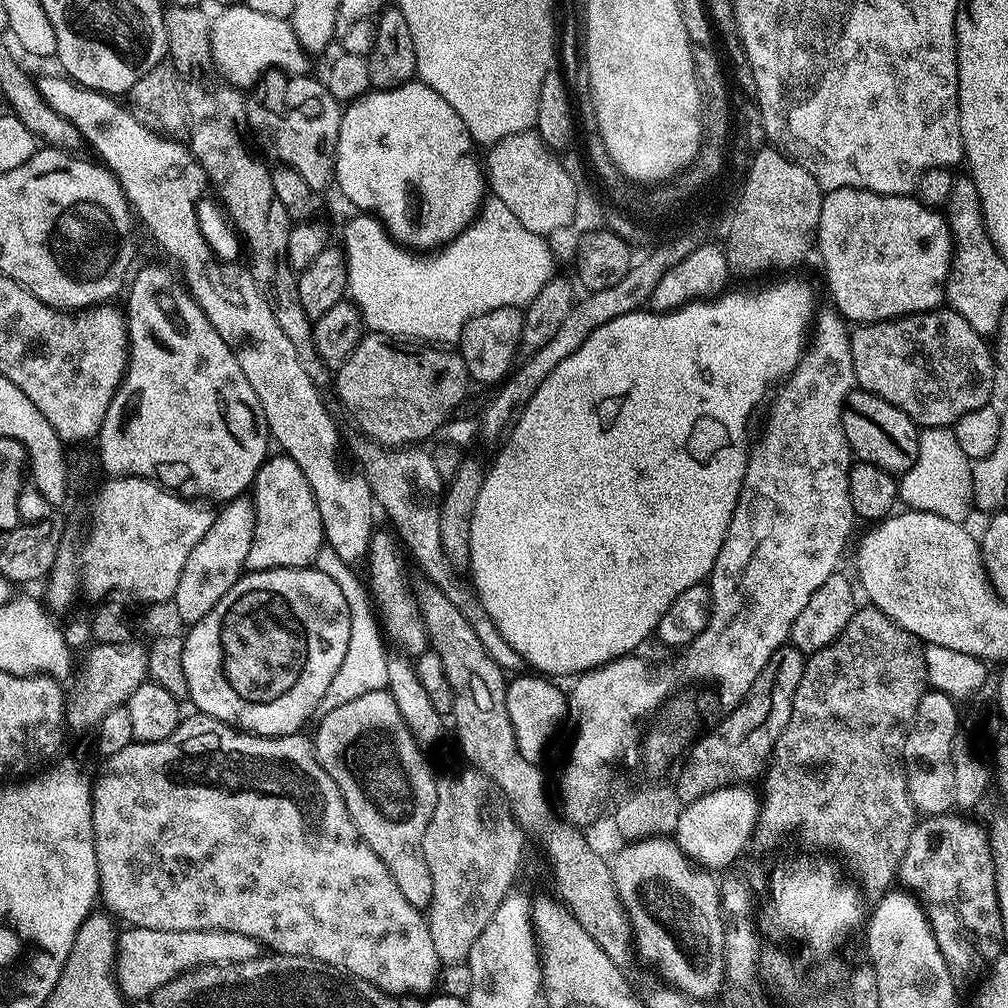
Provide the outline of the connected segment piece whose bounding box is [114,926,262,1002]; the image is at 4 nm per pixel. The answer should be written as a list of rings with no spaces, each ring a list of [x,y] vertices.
[[[128,926],[118,936],[114,976],[118,981],[121,996],[132,1002],[147,1001],[161,985],[184,971],[199,967],[201,964],[246,962],[261,955],[261,952],[262,945],[254,938],[217,928],[175,932]]]

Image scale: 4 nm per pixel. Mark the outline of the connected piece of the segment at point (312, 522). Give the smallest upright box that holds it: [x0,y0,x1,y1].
[246,454,325,572]

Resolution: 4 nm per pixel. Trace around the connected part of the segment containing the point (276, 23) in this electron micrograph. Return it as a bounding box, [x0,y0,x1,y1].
[208,2,305,89]

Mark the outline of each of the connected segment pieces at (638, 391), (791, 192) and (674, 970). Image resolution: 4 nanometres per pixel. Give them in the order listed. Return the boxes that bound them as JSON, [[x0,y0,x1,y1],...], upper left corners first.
[[470,280,812,678],[726,148,822,276],[610,838,726,1001]]

